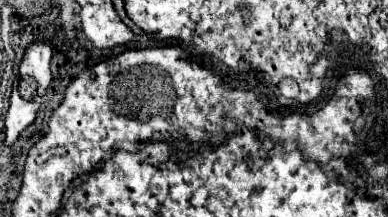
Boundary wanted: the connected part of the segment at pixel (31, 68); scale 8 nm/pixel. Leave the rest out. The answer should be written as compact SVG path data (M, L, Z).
M38 40L34 42L26 54L24 60L20 62L20 78L28 76L36 82L44 82L44 78L48 78L48 82L52 80L50 76L50 58L52 58L52 46L46 40Z

